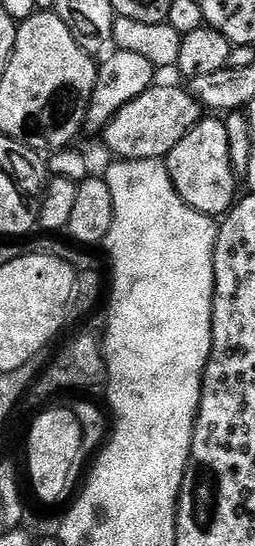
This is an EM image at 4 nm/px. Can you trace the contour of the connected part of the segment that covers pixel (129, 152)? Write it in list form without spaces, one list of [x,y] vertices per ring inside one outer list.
[[[155,85],[140,93],[140,97],[128,101],[128,105],[124,105],[112,116],[104,130],[106,147],[118,159],[165,160],[203,115],[202,104],[194,100],[185,86]]]

